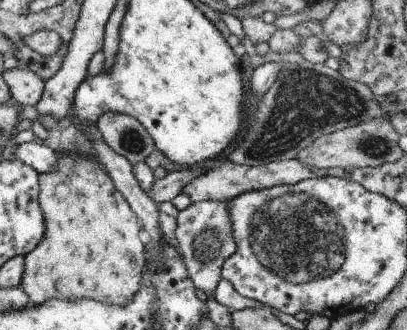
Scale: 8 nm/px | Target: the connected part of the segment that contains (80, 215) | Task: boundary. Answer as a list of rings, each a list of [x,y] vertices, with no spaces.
[[[73,151],[55,152],[54,169],[38,174],[38,206],[44,234],[35,248],[24,255],[19,286],[31,305],[39,305],[47,299],[90,299],[103,305],[126,306],[138,290],[145,264],[141,225],[95,158]]]

